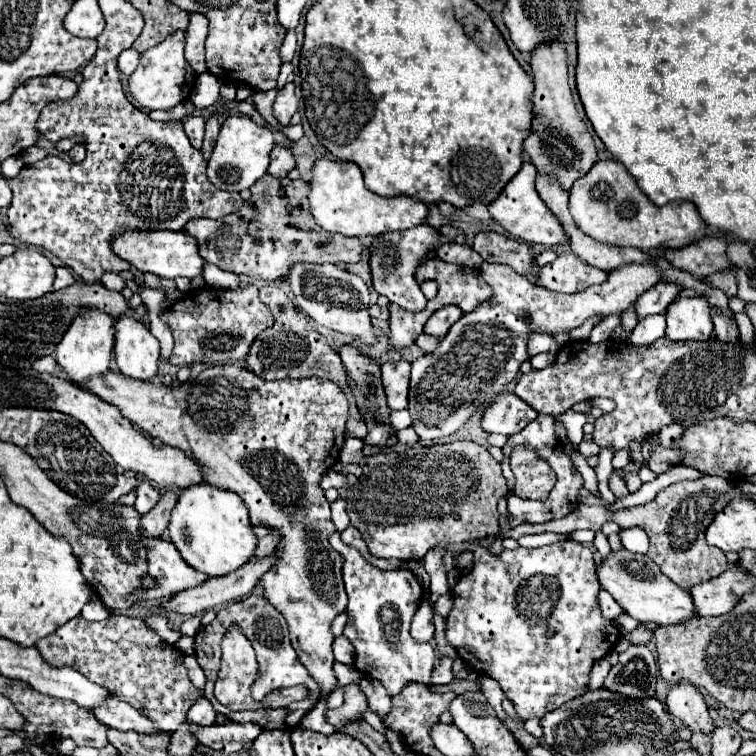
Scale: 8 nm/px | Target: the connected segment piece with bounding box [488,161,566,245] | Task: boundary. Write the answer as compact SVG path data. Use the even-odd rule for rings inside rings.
M530 161L522 163L518 175L508 181L508 185L500 191L500 195L488 205L488 211L494 221L498 221L514 239L522 239L526 243L540 243L540 245L558 245L566 243L564 229L560 227L558 219L548 211L546 203L540 199L534 181L536 181L536 167Z

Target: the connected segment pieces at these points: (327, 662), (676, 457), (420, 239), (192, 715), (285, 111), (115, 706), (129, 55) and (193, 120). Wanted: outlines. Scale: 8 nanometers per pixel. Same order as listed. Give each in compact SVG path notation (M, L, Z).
M228 363L204 369L200 375L180 387L156 387L152 383L128 379L112 371L108 371L108 375L100 375L100 379L92 379L92 383L82 383L82 387L116 405L122 415L126 415L126 419L130 419L150 437L158 437L164 445L184 451L196 461L206 483L238 493L250 509L250 523L254 527L282 533L274 551L276 563L260 577L264 597L284 615L290 627L292 647L308 673L320 683L322 695L332 693L336 677L332 671L334 637L330 633L330 623L336 615L346 611L348 597L342 583L342 555L336 553L328 541L336 527L330 519L330 503L324 497L320 479L324 471L328 471L338 461L338 453L344 445L348 401L340 387L318 377L264 381L250 369Z
M656 447L654 453L652 453L652 461L648 463L648 467L656 473L656 475L662 475L666 473L668 469L676 467L680 463L680 459L684 459L684 451L682 449L662 449L662 447Z
M422 223L420 227L412 227L408 231L388 231L378 237L374 237L370 247L370 271L372 271L372 283L378 295L384 295L390 299L390 303L396 303L398 307L418 313L426 307L428 299L424 297L420 283L416 279L416 269L440 247L442 233L434 229L428 223Z
M202 695L194 705L192 709L188 711L188 721L194 721L194 723L202 723L202 725L212 725L216 719L216 711L212 707L212 703Z
M294 83L284 85L282 89L278 89L276 101L274 101L274 117L282 123L288 125L290 117L299 110L301 99L294 95Z
M112 697L108 699L108 703L104 703L104 707L100 707L100 711L94 711L96 719L100 719L100 723L104 723L106 727L116 727L120 731L136 731L138 735L158 735L162 733L152 719L140 715L134 707L130 707L128 703Z
M136 49L122 51L120 57L118 57L118 69L120 69L120 73L126 75L126 77L130 77L136 71L136 67L138 67L138 59L140 59L140 55L138 55Z
M188 115L182 119L182 123L184 123L184 131L186 131L192 147L200 149L202 139L204 139L204 119L200 115Z

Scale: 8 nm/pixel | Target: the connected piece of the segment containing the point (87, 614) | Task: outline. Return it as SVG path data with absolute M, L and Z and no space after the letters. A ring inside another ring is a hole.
M90 601L90 603L84 605L84 609L82 609L80 615L82 615L84 619L88 619L88 621L104 621L104 619L108 619L110 611L108 611L106 607L102 607L100 603Z

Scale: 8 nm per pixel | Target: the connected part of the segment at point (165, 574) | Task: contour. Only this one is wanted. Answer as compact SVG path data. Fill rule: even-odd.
M142 527L140 537L148 551L148 573L156 579L156 589L148 589L150 599L170 597L182 589L200 585L208 579L208 575L188 567L188 563L180 557L180 551L172 541L166 541L164 537L148 537Z

